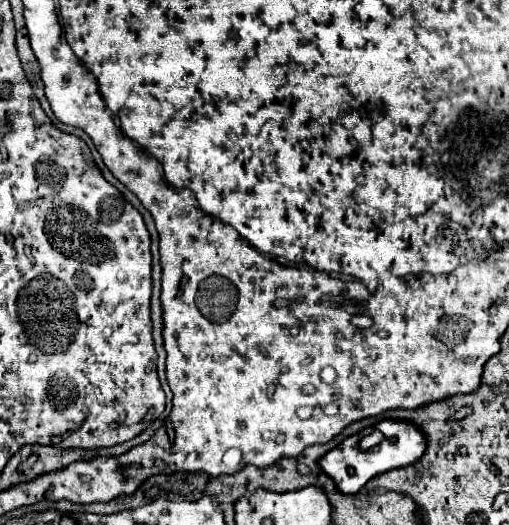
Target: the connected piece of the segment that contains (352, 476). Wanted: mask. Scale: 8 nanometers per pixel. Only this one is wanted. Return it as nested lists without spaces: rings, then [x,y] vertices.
[[[382,420],[378,424],[380,432],[384,434],[386,440],[382,440],[378,446],[370,448],[370,450],[354,450],[354,440],[344,440],[340,446],[332,448],[328,454],[324,454],[320,458],[320,466],[322,470],[334,478],[338,490],[342,490],[344,494],[356,494],[370,478],[384,474],[388,470],[394,468],[402,468],[402,466],[410,466],[414,462],[418,462],[428,446],[426,434],[420,430],[420,426],[414,426],[414,422],[408,420]]]

